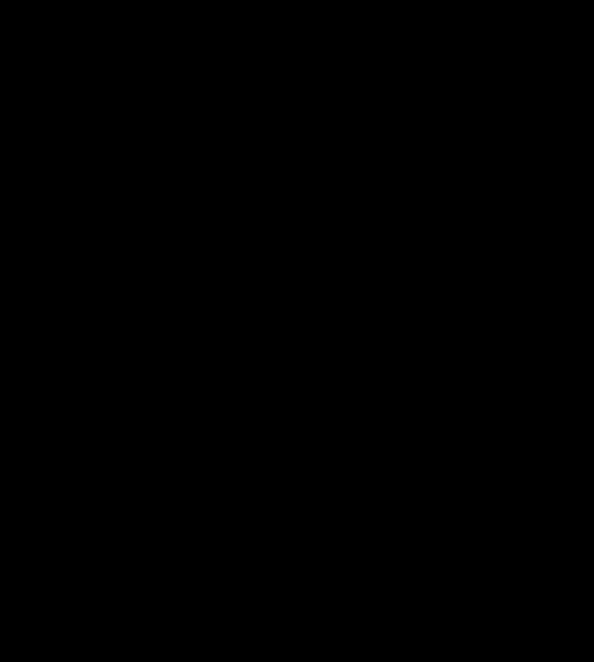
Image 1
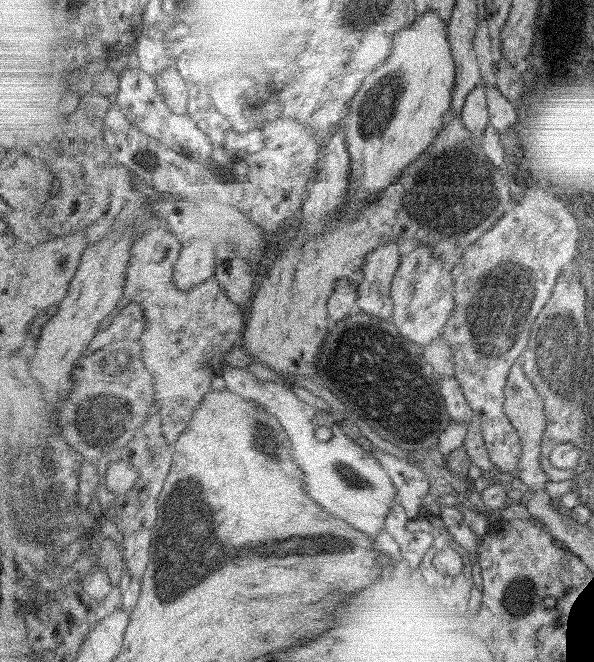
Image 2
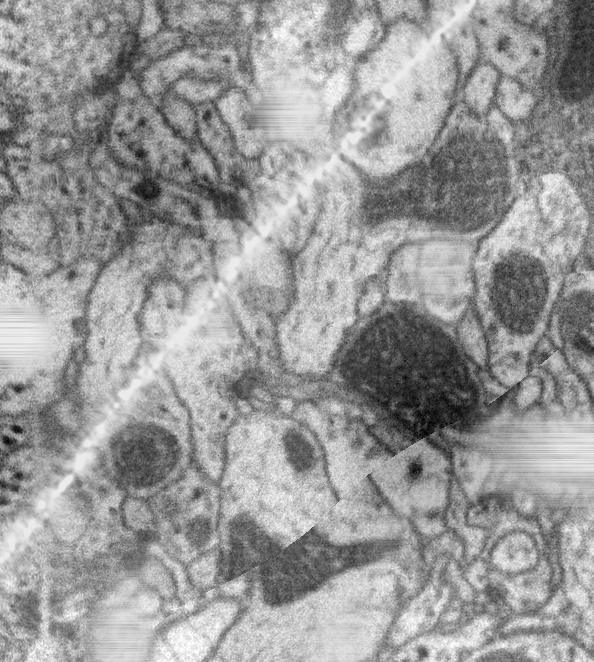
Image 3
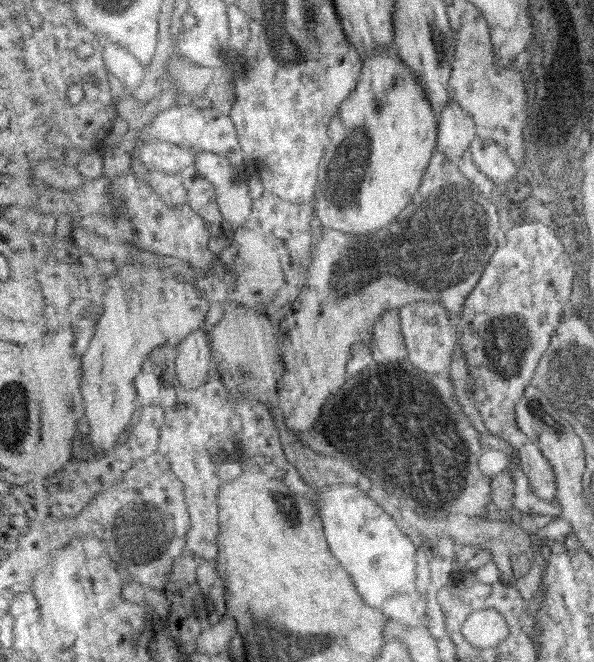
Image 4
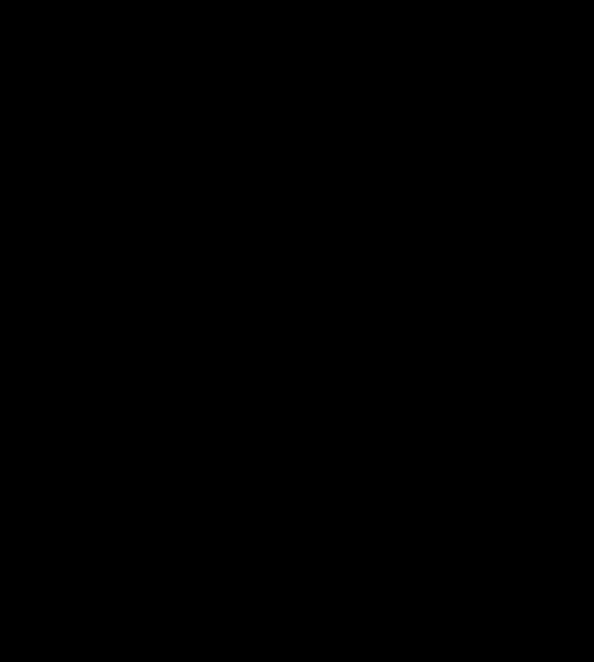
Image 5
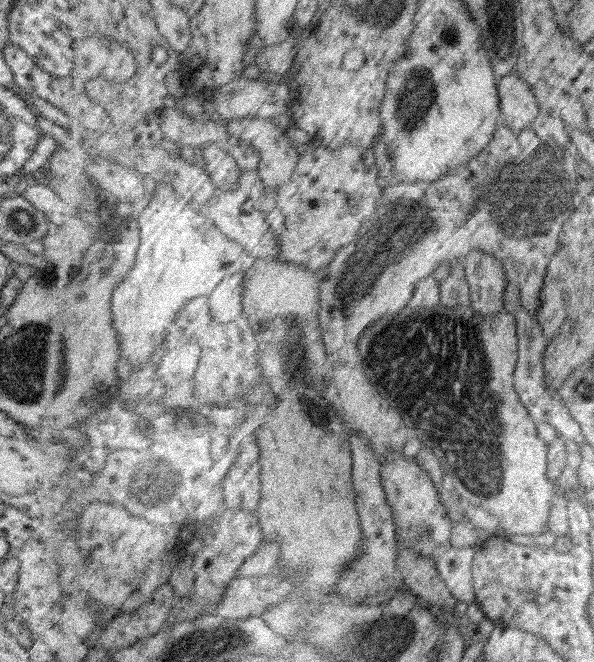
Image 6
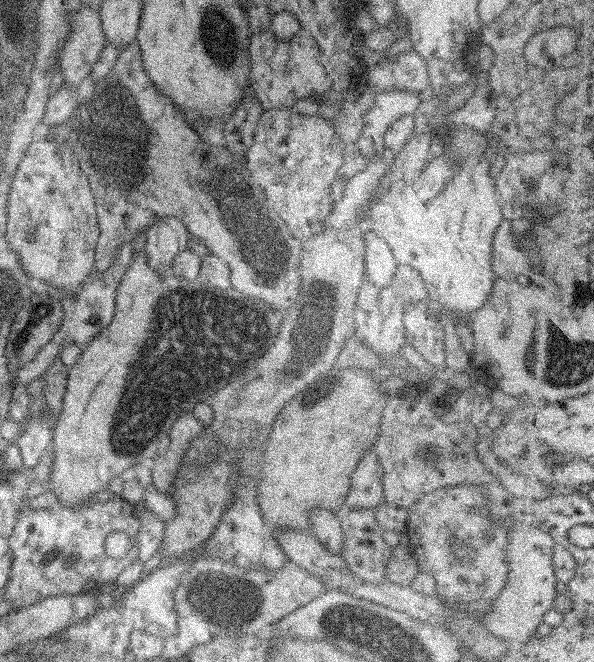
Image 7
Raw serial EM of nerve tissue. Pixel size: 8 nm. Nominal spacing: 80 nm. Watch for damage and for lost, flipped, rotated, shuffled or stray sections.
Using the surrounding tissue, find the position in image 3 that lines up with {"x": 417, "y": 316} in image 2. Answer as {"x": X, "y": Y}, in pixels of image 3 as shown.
{"x": 443, "y": 302}

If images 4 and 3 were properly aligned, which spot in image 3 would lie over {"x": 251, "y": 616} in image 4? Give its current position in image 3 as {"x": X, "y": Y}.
{"x": 249, "y": 545}

